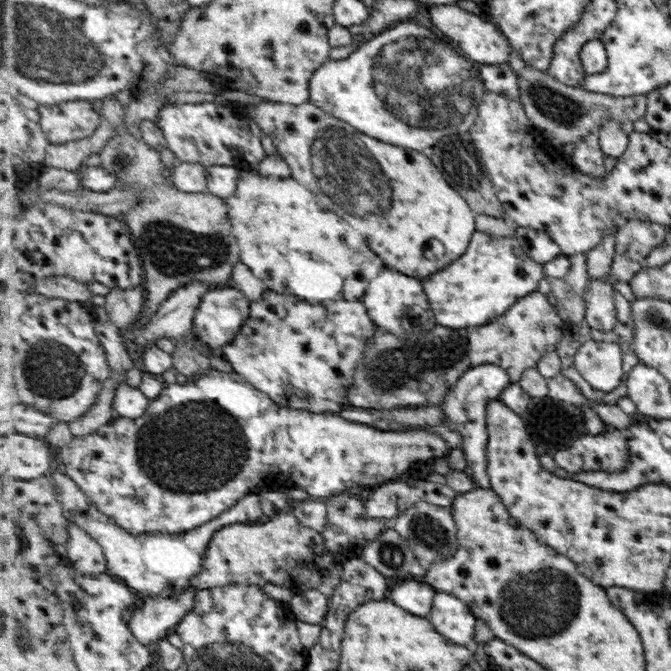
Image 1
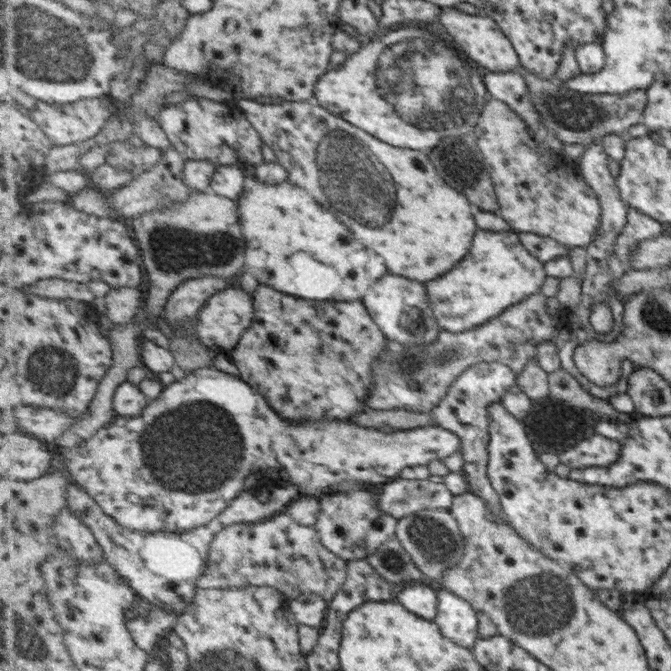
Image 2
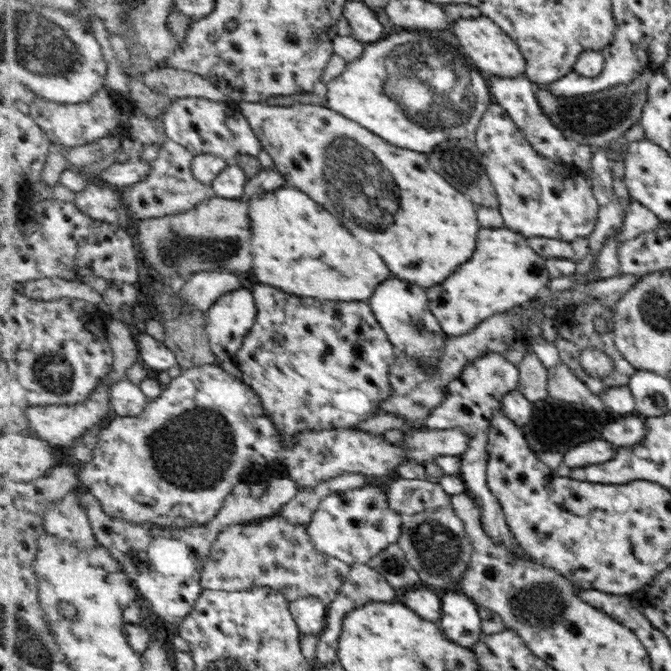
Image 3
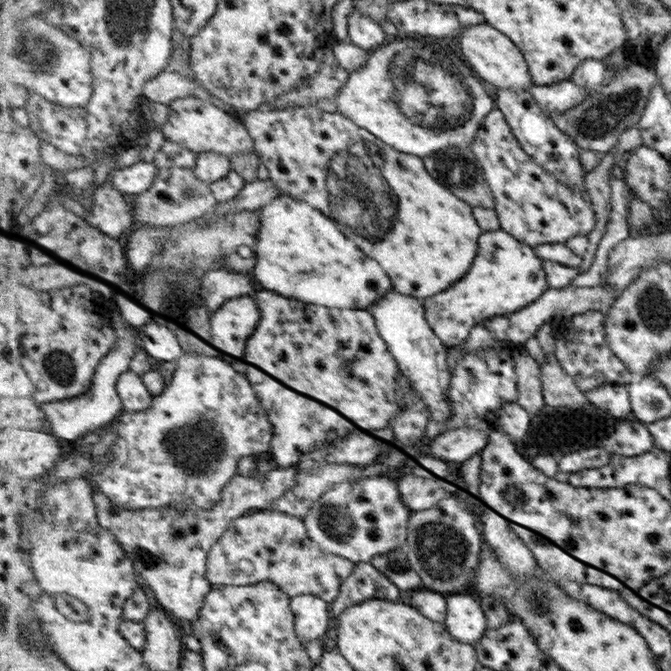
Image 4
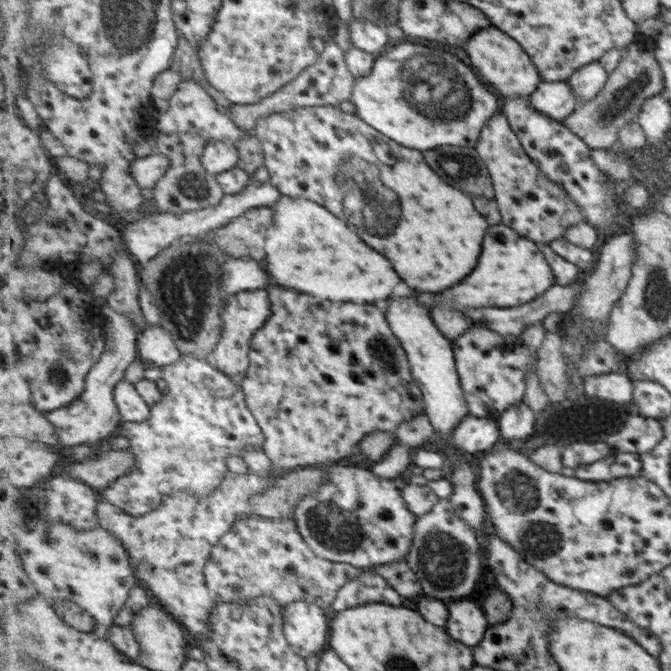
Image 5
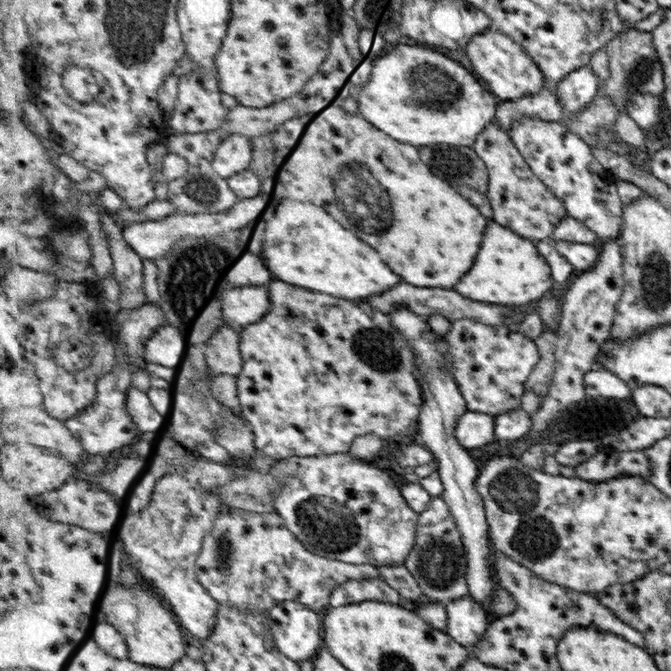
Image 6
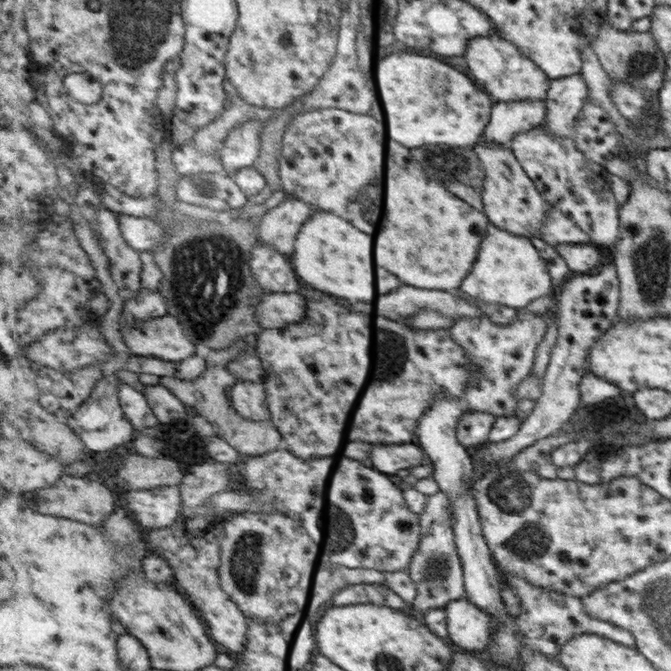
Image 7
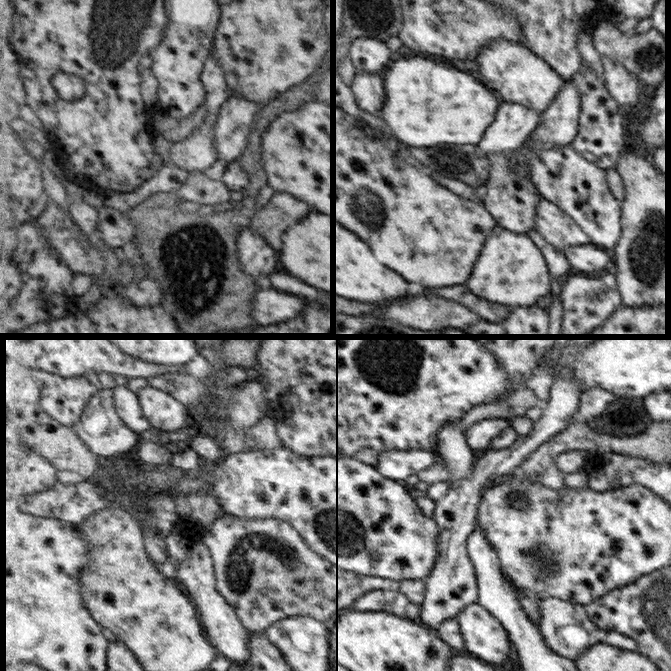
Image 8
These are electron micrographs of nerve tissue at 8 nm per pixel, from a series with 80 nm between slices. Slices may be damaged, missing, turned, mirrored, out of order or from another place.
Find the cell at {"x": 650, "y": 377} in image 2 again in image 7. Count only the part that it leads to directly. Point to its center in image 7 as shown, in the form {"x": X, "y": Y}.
{"x": 656, "y": 404}

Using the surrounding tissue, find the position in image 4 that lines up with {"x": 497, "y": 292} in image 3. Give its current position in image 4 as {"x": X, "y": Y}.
{"x": 493, "y": 298}

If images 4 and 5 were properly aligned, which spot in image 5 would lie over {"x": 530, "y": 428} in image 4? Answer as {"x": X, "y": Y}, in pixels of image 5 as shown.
{"x": 534, "y": 422}

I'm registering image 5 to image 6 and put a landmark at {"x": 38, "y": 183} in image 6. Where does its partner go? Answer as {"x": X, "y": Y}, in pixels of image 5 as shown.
{"x": 33, "y": 180}

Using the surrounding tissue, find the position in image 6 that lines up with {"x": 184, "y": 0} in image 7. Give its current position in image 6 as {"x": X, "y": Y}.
{"x": 180, "y": 1}

